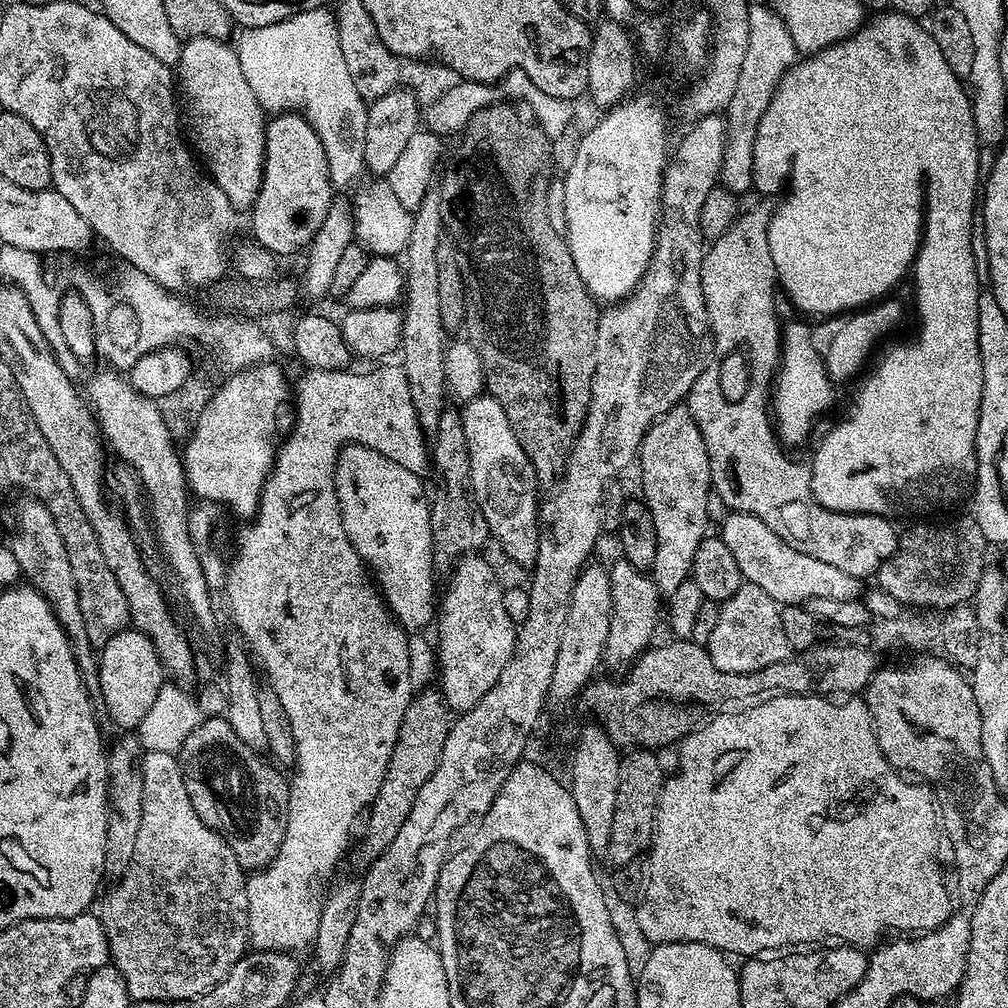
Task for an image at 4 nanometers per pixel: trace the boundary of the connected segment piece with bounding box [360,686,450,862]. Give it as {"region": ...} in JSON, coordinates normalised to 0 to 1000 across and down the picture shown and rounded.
{"region":[[[429,681],[414,686],[403,700],[403,708],[399,708],[399,720],[395,724],[383,768],[379,776],[374,778],[373,790],[367,795],[363,806],[365,822],[361,825],[361,838],[357,841],[362,854],[375,852],[387,839],[387,835],[391,835],[395,823],[399,823],[399,815],[407,812],[407,803],[415,793],[415,784],[423,780],[423,772],[431,768],[438,752],[438,740],[442,740],[445,721],[446,703],[440,697],[440,688]]]}

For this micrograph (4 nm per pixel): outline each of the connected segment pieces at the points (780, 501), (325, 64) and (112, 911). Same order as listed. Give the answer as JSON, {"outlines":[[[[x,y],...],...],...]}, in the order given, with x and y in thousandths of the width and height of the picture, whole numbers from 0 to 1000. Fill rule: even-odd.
{"outlines":[[[[765,416],[758,421],[696,421],[692,427],[696,431],[696,438],[700,438],[709,491],[716,494],[719,505],[756,514],[756,518],[760,518],[760,522],[764,522],[772,534],[788,542],[788,546],[796,546],[796,550],[804,550],[804,554],[812,554],[812,558],[819,558],[823,562],[831,562],[831,565],[850,573],[868,572],[875,558],[887,550],[893,533],[891,524],[885,521],[888,519],[882,513],[828,508],[819,506],[810,497],[806,489],[803,461],[793,460],[778,449],[781,447],[776,443]]],[[[324,7],[313,8],[308,11],[301,11],[300,14],[290,15],[288,19],[278,23],[270,23],[268,26],[248,27],[239,29],[238,38],[234,41],[235,56],[239,63],[240,73],[243,74],[244,81],[248,84],[248,89],[252,90],[252,95],[256,99],[259,107],[266,113],[277,113],[281,110],[292,110],[301,115],[312,125],[313,132],[315,133],[316,140],[319,141],[319,149],[323,149],[323,161],[327,169],[327,177],[334,188],[345,187],[349,183],[352,175],[362,174],[361,158],[363,157],[363,121],[365,120],[365,103],[360,99],[354,90],[350,78],[344,68],[339,46],[337,46],[336,32],[332,13]]],[[[143,746],[140,764],[141,817],[131,857],[112,876],[115,878],[107,890],[98,894],[97,908],[105,923],[110,955],[125,972],[125,982],[132,993],[188,992],[207,984],[247,943],[244,865],[228,839],[188,800],[188,788],[185,788],[175,750]]]]}

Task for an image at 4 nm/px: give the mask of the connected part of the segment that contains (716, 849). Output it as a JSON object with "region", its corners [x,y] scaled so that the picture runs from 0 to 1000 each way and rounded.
{"region":[[[813,688],[762,690],[757,694],[756,698],[740,706],[703,713],[674,735],[675,755],[671,758],[671,767],[668,770],[666,767],[655,779],[651,822],[647,825],[647,840],[641,846],[639,875],[630,898],[631,917],[644,933],[644,938],[692,935],[713,940],[719,946],[731,944],[734,950],[750,950],[761,945],[758,944],[761,940],[794,936],[802,938],[805,933],[817,933],[820,929],[826,929],[829,932],[826,934],[861,942],[872,938],[882,928],[881,924],[885,927],[912,927],[934,921],[946,907],[946,901],[937,878],[937,869],[933,866],[935,817],[931,813],[927,786],[917,776],[900,778],[896,774],[898,771],[878,752],[869,735],[860,697],[853,692],[837,692],[832,698],[832,693]]]}

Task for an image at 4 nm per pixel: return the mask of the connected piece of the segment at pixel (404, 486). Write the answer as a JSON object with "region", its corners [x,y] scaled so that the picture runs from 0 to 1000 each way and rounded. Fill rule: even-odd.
{"region":[[[343,440],[333,455],[333,493],[337,499],[339,522],[362,561],[367,564],[375,586],[385,600],[394,619],[406,628],[413,629],[430,618],[435,607],[435,579],[429,559],[429,523],[427,522],[426,489],[421,489],[422,477],[403,462],[383,454],[373,444],[358,440]]]}

